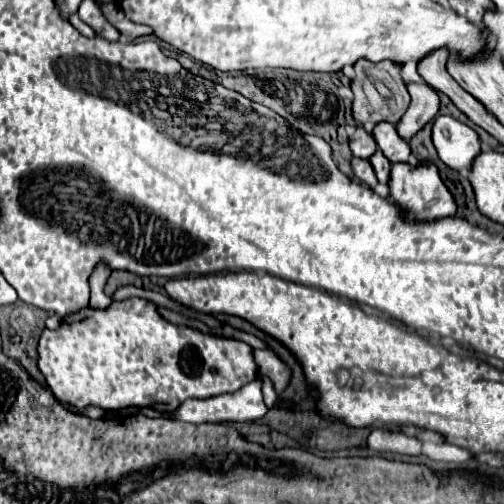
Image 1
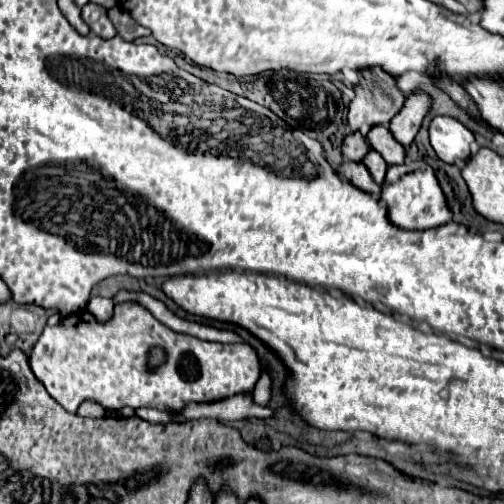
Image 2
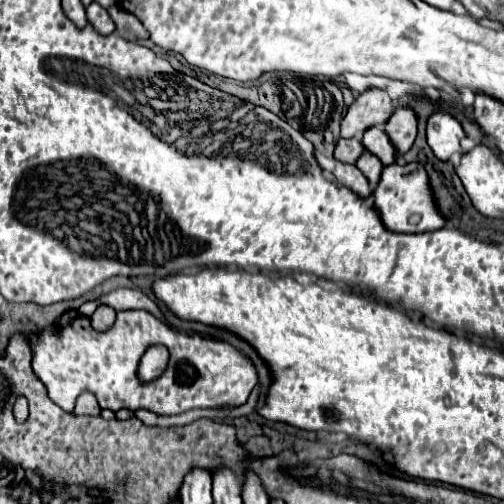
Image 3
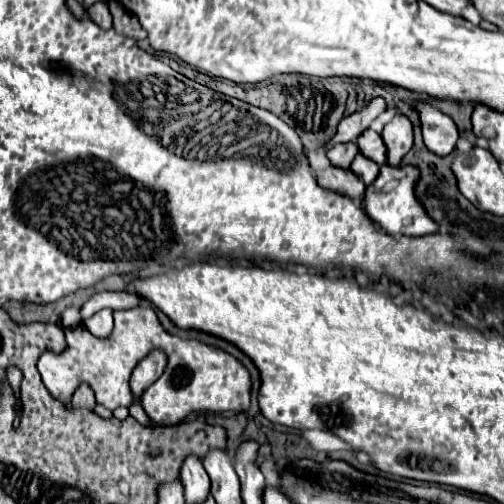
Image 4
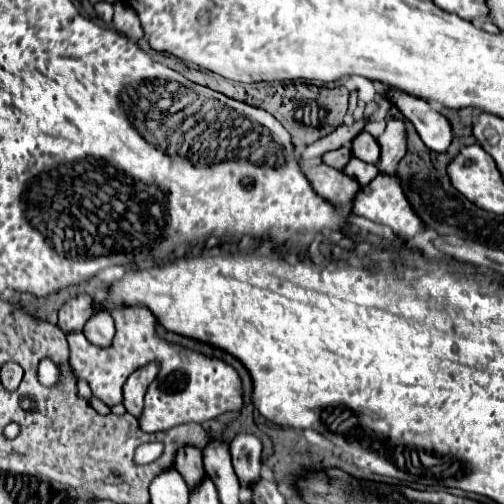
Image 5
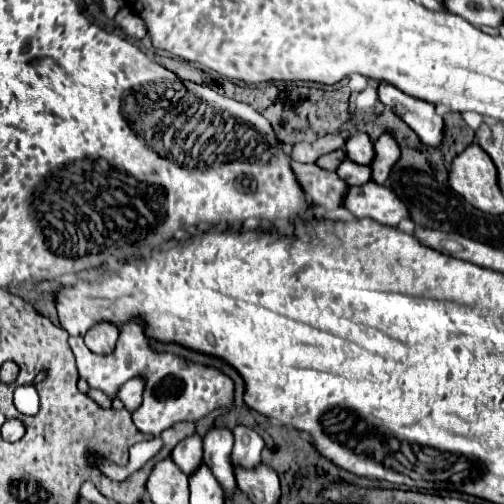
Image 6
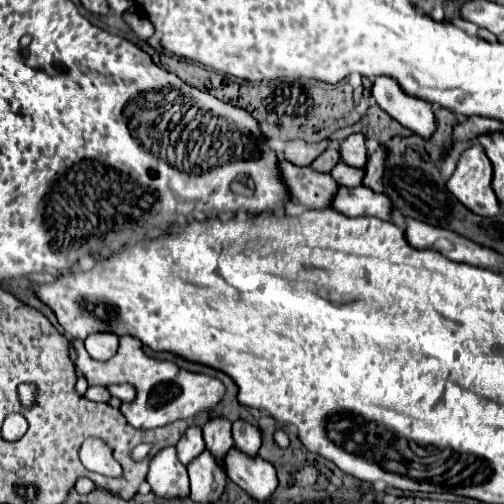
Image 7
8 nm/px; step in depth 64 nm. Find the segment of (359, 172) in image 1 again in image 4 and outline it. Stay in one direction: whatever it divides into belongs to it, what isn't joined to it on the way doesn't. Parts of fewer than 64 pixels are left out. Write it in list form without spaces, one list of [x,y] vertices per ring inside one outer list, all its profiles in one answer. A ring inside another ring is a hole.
[[[330,166],[326,170],[320,170],[316,172],[316,182],[330,190],[330,192],[336,192],[336,194],[342,194],[342,196],[348,196],[352,198],[354,202],[362,200],[364,196],[364,182],[350,170],[344,170],[344,168],[336,168],[336,166]]]

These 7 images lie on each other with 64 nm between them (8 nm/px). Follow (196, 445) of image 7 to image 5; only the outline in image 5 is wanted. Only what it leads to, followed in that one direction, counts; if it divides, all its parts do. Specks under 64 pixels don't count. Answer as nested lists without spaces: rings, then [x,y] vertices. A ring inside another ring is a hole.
[[[184,446],[176,452],[174,468],[184,476],[186,484],[194,488],[204,478],[204,466],[202,466],[202,452],[196,446]]]

